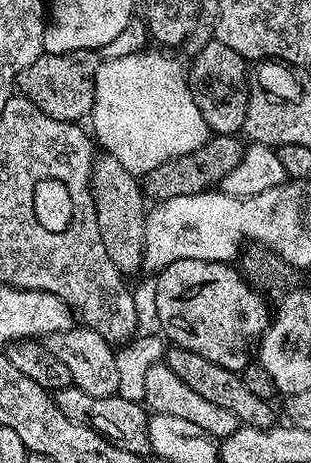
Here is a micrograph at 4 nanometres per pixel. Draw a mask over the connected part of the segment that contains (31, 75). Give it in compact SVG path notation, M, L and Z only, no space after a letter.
M82 48L65 54L44 54L37 58L17 78L17 88L24 96L28 96L49 118L58 120L69 120L72 122L83 122L90 117L91 107L95 105L95 75L101 63L101 56L96 49Z

